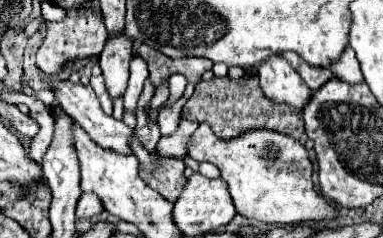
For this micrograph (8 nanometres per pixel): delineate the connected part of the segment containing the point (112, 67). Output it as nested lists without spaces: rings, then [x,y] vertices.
[[[121,32],[109,36],[103,52],[99,54],[99,64],[105,76],[105,84],[113,100],[125,94],[125,86],[129,80],[129,62],[133,56],[131,48],[133,48],[133,40],[125,32]]]

